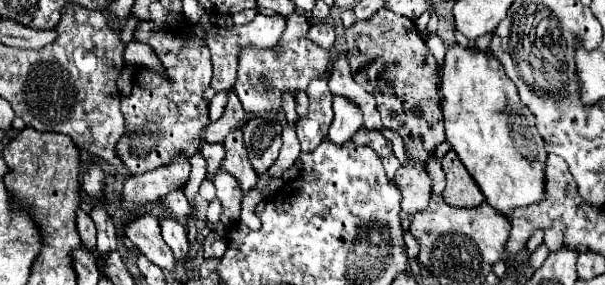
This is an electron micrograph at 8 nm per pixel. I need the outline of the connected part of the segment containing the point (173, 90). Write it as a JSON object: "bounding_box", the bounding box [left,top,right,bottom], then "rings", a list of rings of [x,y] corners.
{"bounding_box":[116,22,212,174],"rings":[[[138,22],[132,40],[148,44],[160,58],[162,66],[166,68],[166,78],[162,78],[154,70],[146,66],[138,66],[134,80],[132,80],[130,96],[122,96],[122,114],[126,120],[126,134],[118,140],[116,152],[132,174],[144,174],[164,164],[170,164],[176,152],[184,152],[186,156],[198,152],[202,130],[208,126],[208,104],[202,100],[202,92],[210,86],[212,62],[210,62],[210,52],[206,50],[206,46],[196,44],[194,38],[188,38],[188,40],[178,38],[178,34],[166,32],[158,28],[154,22]]]}

